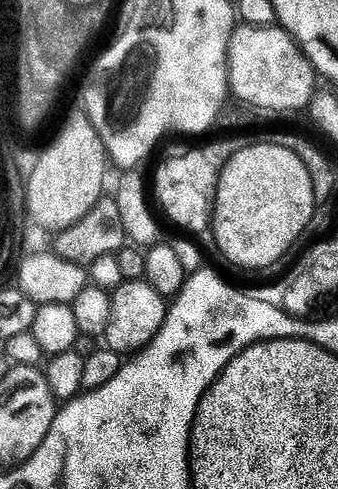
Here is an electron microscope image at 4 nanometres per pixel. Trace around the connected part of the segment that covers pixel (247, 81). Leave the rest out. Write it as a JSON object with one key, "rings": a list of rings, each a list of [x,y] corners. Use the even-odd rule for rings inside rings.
{"rings":[[[235,25],[230,36],[228,86],[237,101],[247,102],[254,98],[252,104],[260,104],[260,108],[305,111],[314,101],[314,78],[314,67],[287,30],[274,26]]]}

